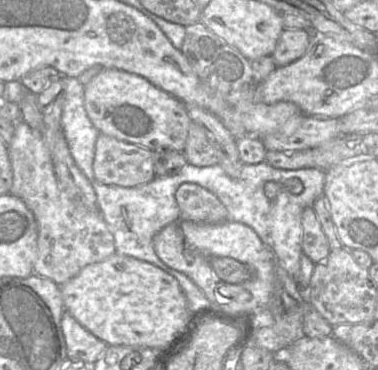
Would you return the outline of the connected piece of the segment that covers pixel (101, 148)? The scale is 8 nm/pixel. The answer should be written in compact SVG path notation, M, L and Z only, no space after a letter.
M103 133L96 140L93 171L97 181L122 187L140 186L156 177L151 150Z

